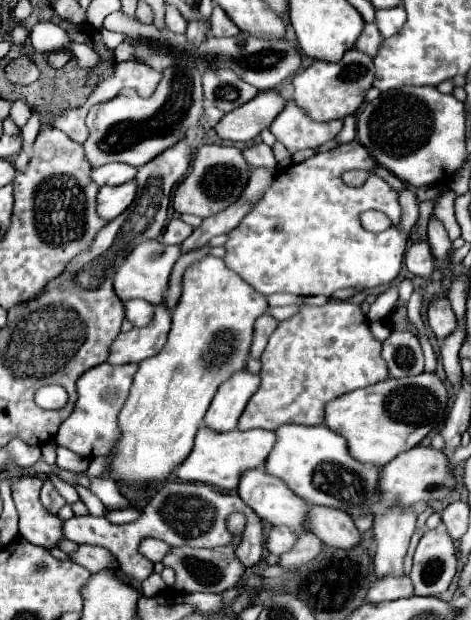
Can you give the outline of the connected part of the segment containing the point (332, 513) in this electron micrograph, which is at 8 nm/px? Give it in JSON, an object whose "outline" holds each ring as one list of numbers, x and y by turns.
{"outline":[[309,503,307,529,315,533,325,545,337,549,351,549,361,539,351,515,333,507,315,507]]}

